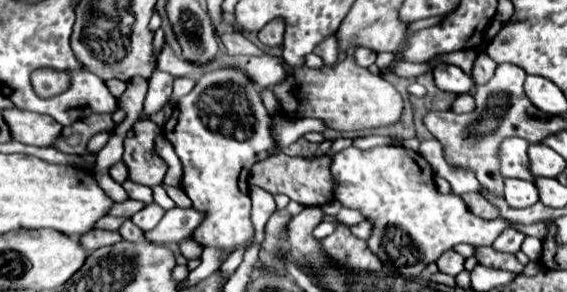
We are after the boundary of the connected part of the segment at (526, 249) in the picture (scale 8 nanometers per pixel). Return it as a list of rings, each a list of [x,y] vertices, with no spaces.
[[[526,238],[522,244],[522,252],[530,258],[530,260],[538,260],[542,254],[542,242],[538,238]]]

